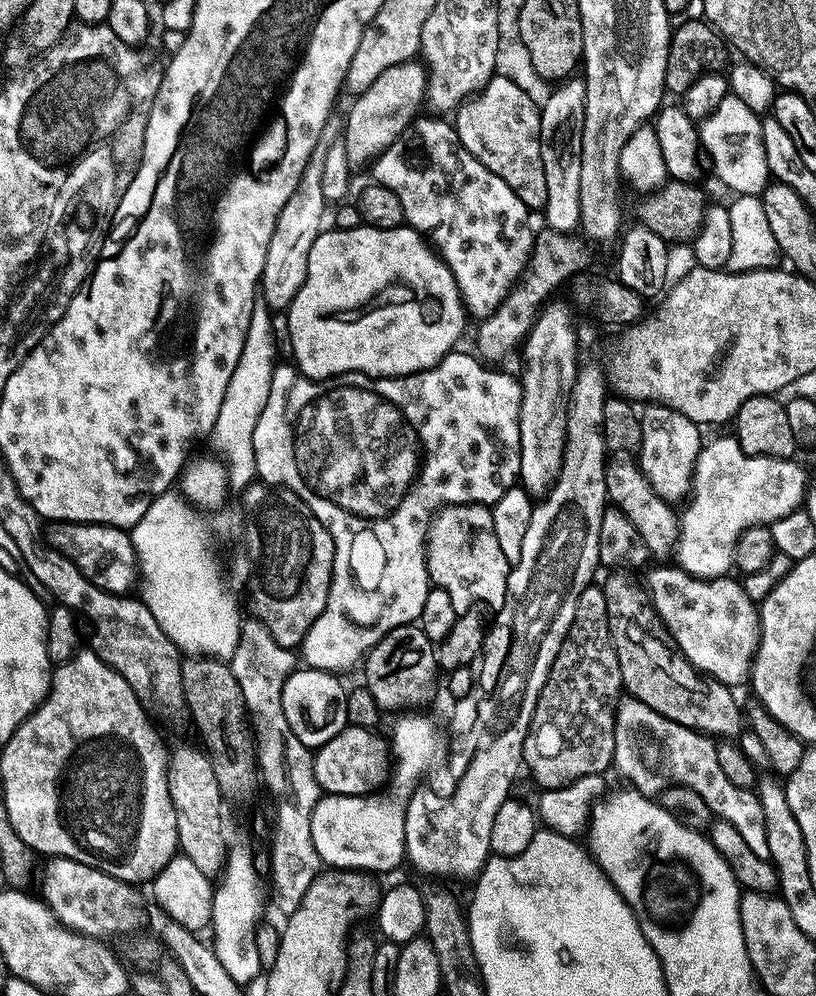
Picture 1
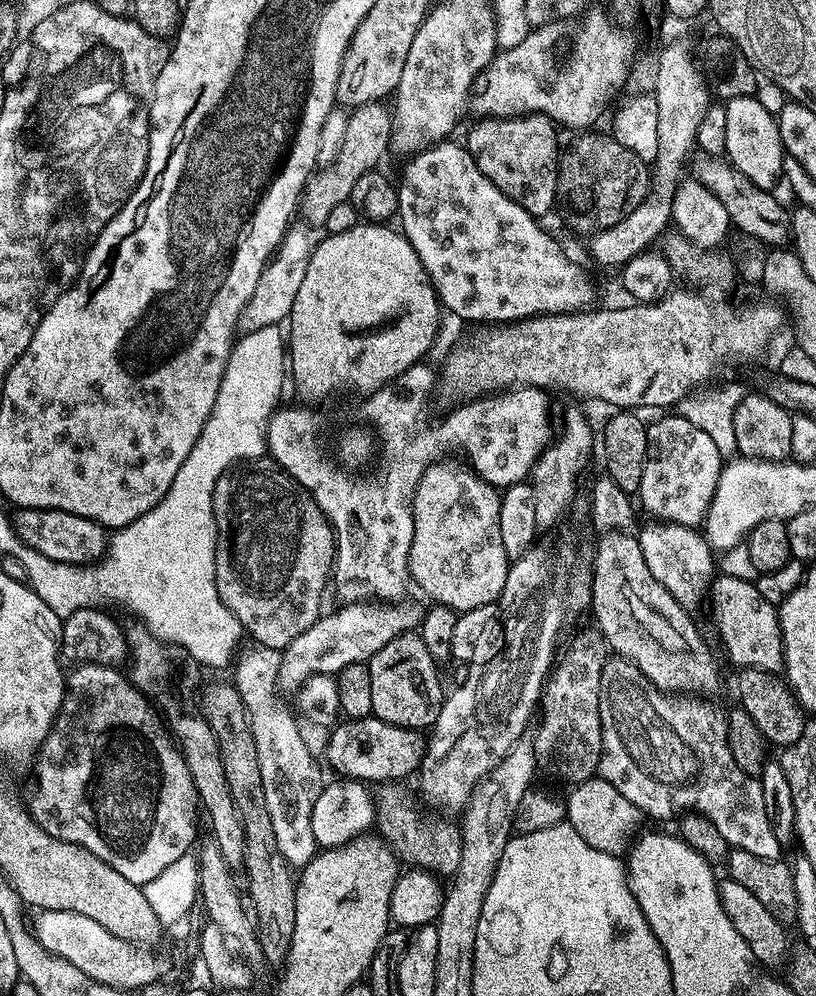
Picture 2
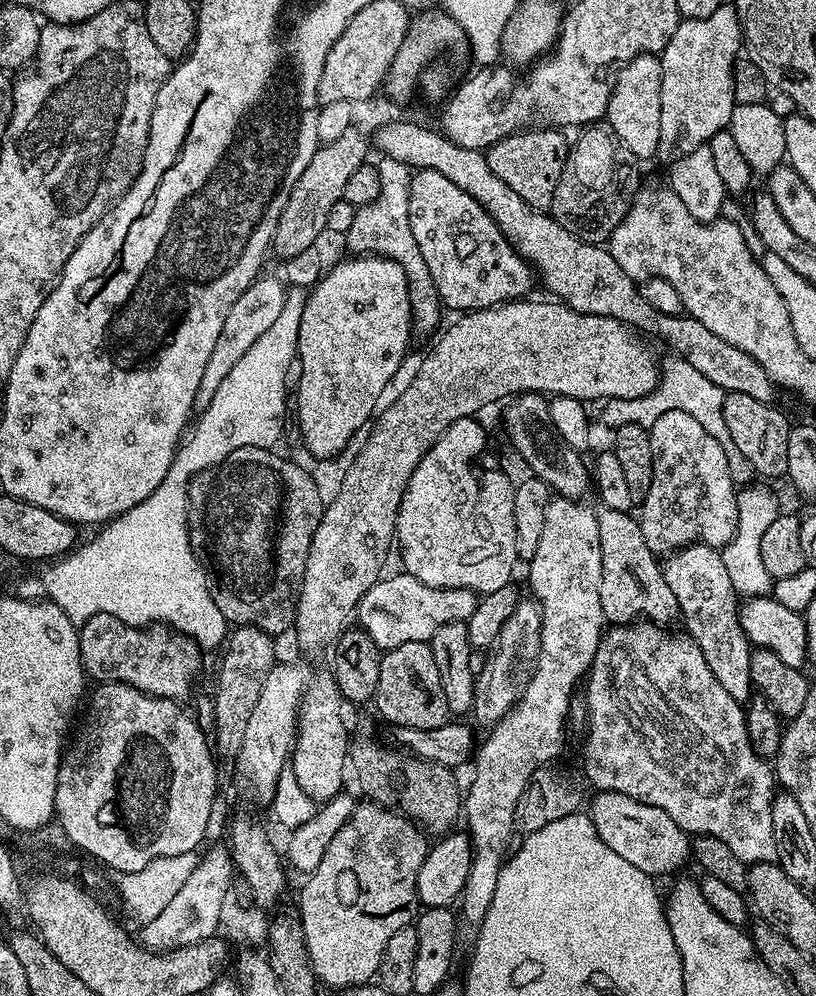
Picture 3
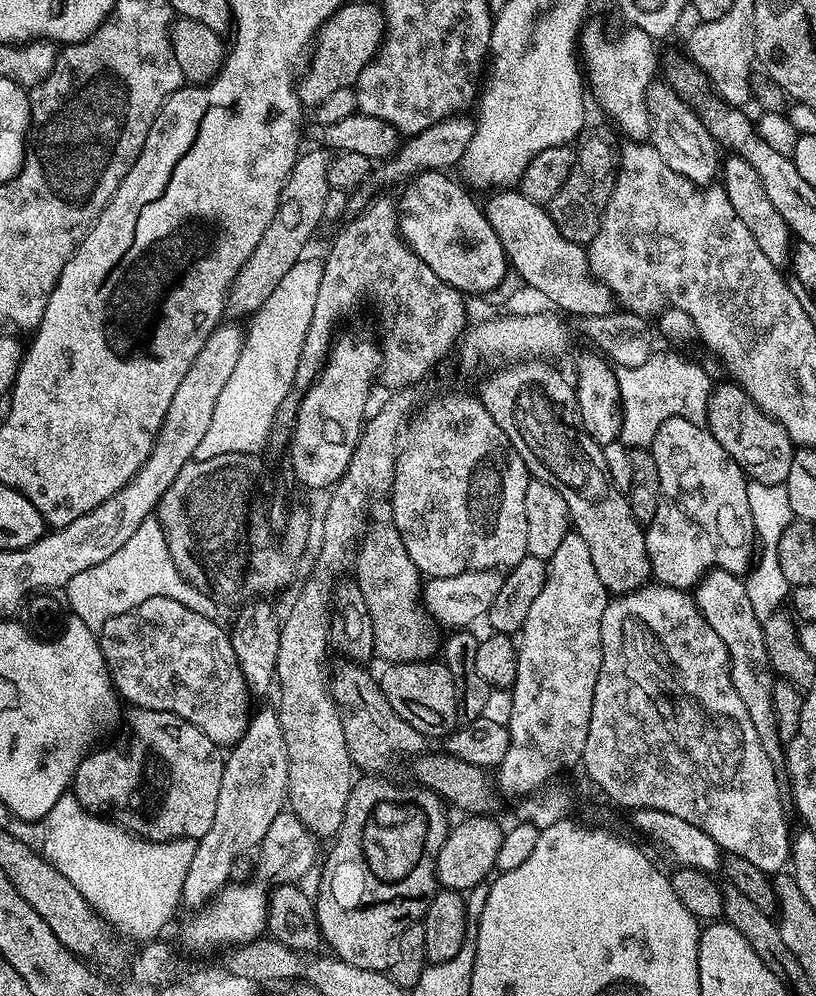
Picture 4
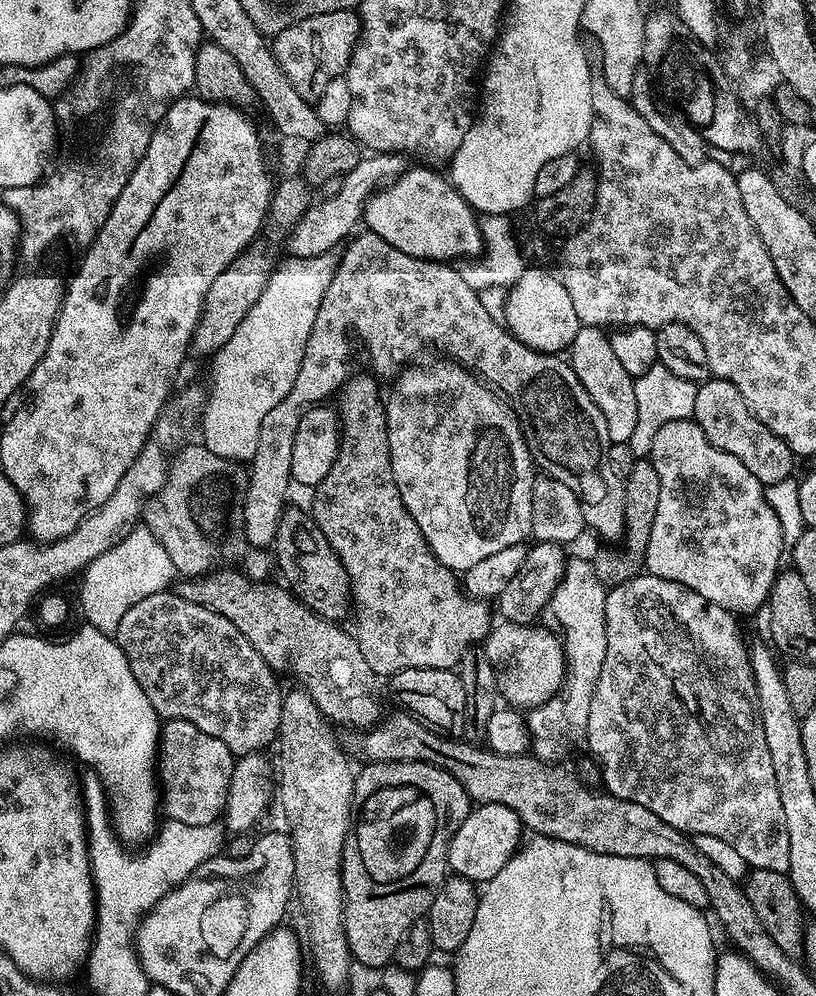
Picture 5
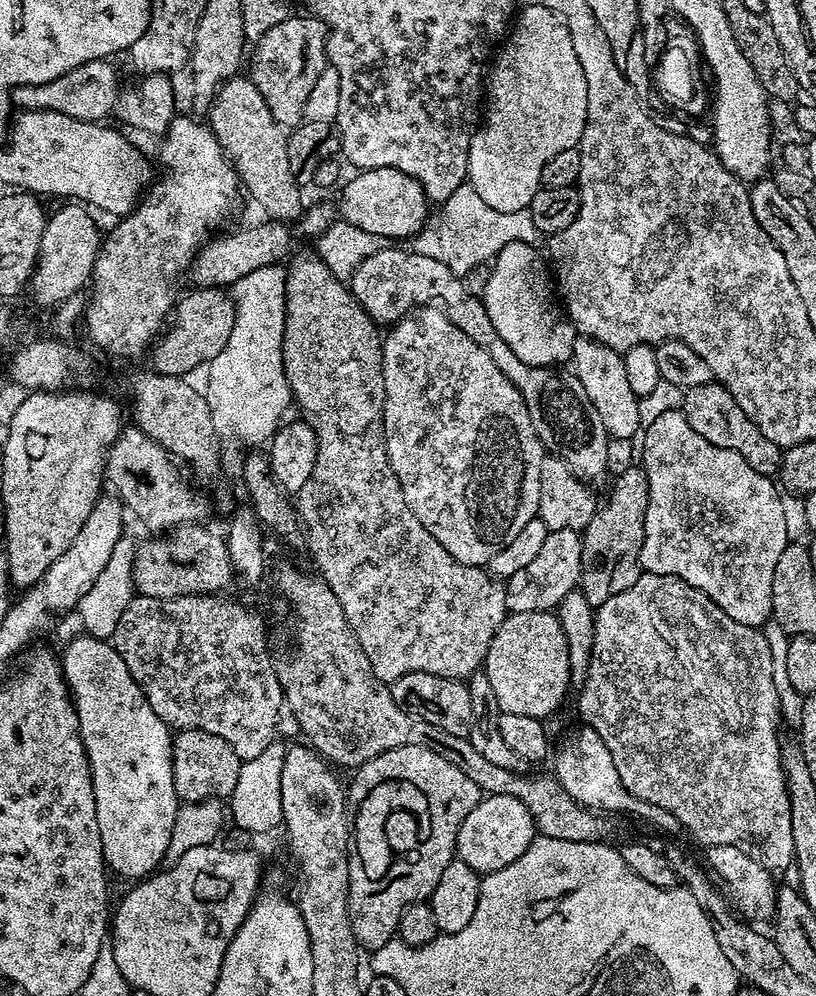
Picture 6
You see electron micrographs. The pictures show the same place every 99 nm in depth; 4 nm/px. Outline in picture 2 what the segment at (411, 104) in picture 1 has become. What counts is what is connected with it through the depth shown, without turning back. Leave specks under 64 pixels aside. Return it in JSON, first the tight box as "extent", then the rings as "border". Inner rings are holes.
{"extent":[298,103,393,226],"border":[[[387,103],[363,104],[348,112],[346,122],[346,134],[342,137],[342,150],[338,150],[338,158],[333,164],[321,167],[308,179],[308,185],[300,196],[298,212],[309,225],[324,226],[327,215],[338,203],[346,203],[350,200],[354,190],[354,182],[362,178],[362,174],[373,171],[376,164],[390,152],[392,143],[393,113]]]}

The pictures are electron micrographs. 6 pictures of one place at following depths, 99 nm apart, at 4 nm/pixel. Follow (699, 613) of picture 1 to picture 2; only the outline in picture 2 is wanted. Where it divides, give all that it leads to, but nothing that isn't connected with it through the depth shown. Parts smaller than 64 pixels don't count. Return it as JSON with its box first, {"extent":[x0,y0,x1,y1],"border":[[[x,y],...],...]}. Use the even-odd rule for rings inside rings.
{"extent":[710,575,784,672],"border":[[[717,575],[710,585],[712,620],[737,669],[763,668],[776,672],[784,662],[784,643],[780,637],[780,618],[777,605],[766,602],[751,580]]]}

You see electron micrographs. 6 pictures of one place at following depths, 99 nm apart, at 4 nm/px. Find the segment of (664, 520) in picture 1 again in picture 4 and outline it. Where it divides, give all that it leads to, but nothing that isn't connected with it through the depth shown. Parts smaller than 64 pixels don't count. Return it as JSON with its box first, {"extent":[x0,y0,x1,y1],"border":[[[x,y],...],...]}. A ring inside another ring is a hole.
{"extent":[694,568,786,762],"border":[[[714,568],[700,577],[700,583],[694,589],[694,599],[702,618],[710,624],[710,629],[714,630],[725,643],[726,650],[729,652],[729,678],[734,684],[734,690],[745,703],[746,711],[750,714],[755,729],[758,730],[762,749],[766,750],[766,754],[774,762],[783,761],[786,748],[778,734],[772,701],[774,673],[768,667],[764,626],[754,616],[745,581],[735,572]]]}

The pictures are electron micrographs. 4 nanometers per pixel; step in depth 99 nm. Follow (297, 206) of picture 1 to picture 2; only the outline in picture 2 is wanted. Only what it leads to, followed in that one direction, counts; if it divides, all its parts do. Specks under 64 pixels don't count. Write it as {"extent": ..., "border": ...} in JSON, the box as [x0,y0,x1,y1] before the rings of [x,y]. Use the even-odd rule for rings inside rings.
{"extent":[239,222,314,332],"border":[[[296,222],[284,233],[284,241],[268,261],[264,273],[258,278],[258,286],[254,286],[254,294],[250,294],[250,302],[246,302],[242,310],[239,327],[244,332],[280,326],[291,317],[294,298],[302,286],[302,278],[306,278],[306,266],[312,257],[314,239],[311,231],[313,229],[307,223]]]}

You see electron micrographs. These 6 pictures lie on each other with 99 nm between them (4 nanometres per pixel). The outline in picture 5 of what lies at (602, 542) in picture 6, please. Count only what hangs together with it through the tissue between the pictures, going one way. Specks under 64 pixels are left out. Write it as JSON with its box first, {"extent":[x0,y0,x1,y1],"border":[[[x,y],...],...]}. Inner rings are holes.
{"extent":[595,458,662,586],"border":[[[640,458],[633,463],[630,474],[624,481],[624,534],[617,552],[604,552],[595,557],[596,577],[605,586],[615,586],[640,575],[644,568],[646,546],[650,542],[650,530],[654,526],[654,514],[658,514],[658,498],[662,491],[662,482],[658,479],[658,470],[654,470],[651,459]]]}

